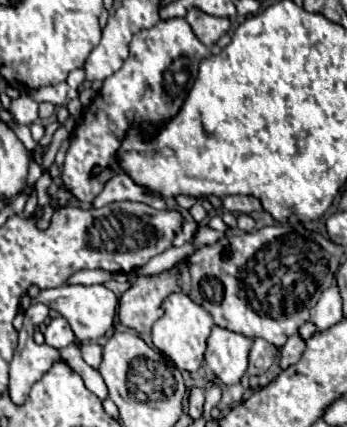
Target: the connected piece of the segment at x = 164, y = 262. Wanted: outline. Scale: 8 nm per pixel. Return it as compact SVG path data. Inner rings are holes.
M185 243L183 247L171 247L165 253L153 257L143 269L132 271L129 274L129 280L133 283L137 275L157 275L157 273L161 273L165 269L171 269L179 259L183 259L185 255L191 255L193 251L195 251L193 243Z

